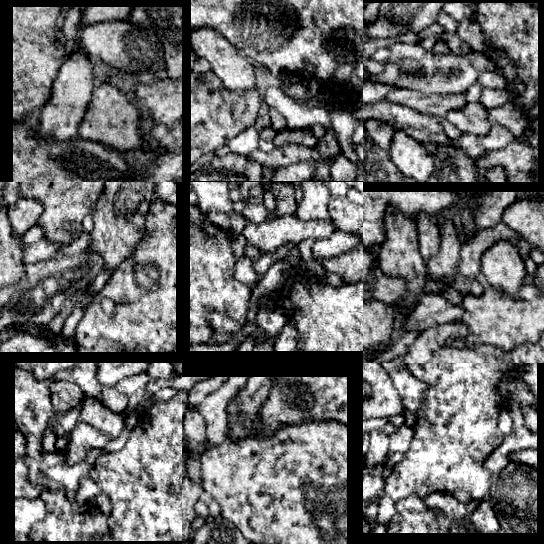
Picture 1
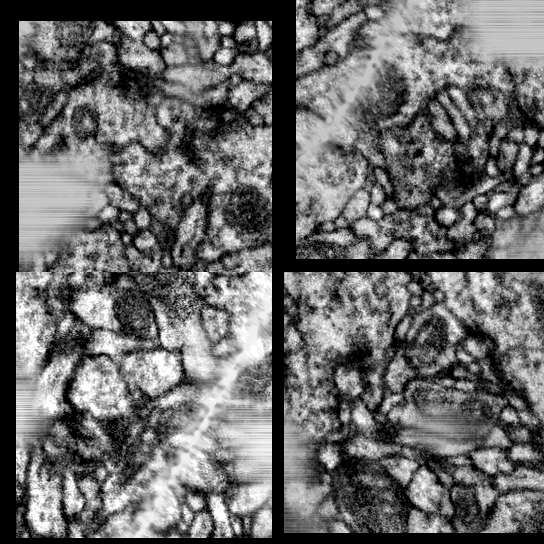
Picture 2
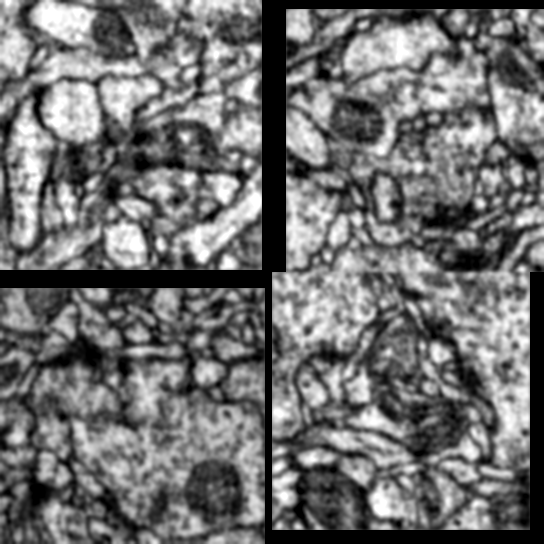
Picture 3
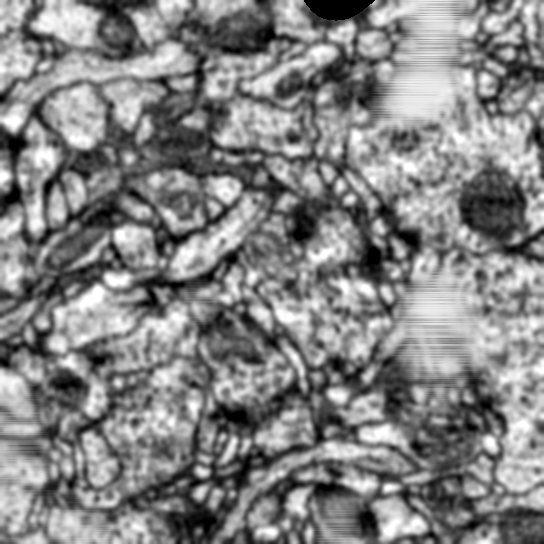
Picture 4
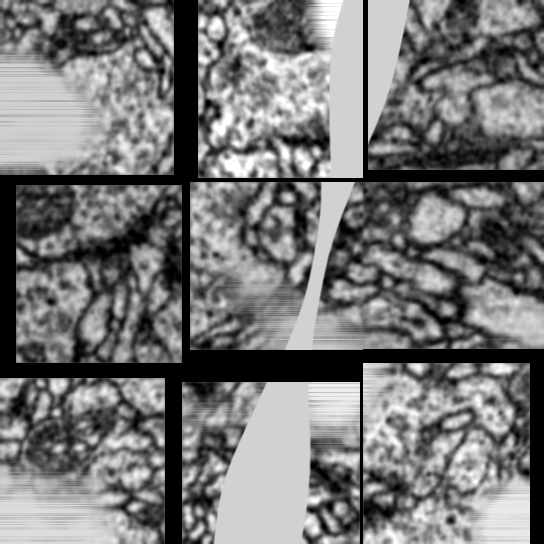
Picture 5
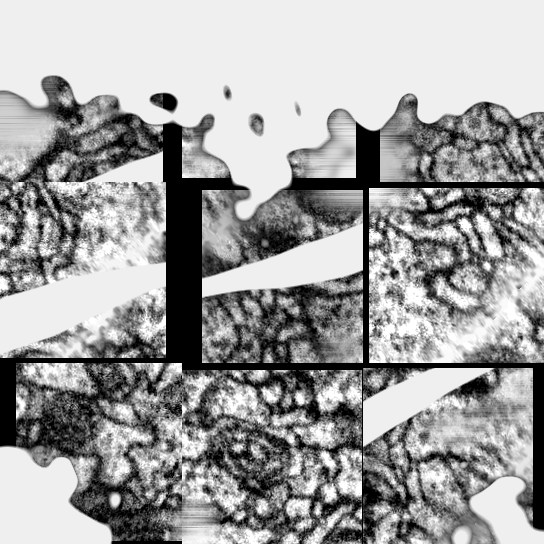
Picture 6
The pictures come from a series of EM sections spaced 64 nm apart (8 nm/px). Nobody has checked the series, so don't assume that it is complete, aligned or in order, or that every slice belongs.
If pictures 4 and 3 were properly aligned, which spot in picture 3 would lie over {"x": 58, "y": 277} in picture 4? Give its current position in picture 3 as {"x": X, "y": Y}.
{"x": 343, "y": 13}

